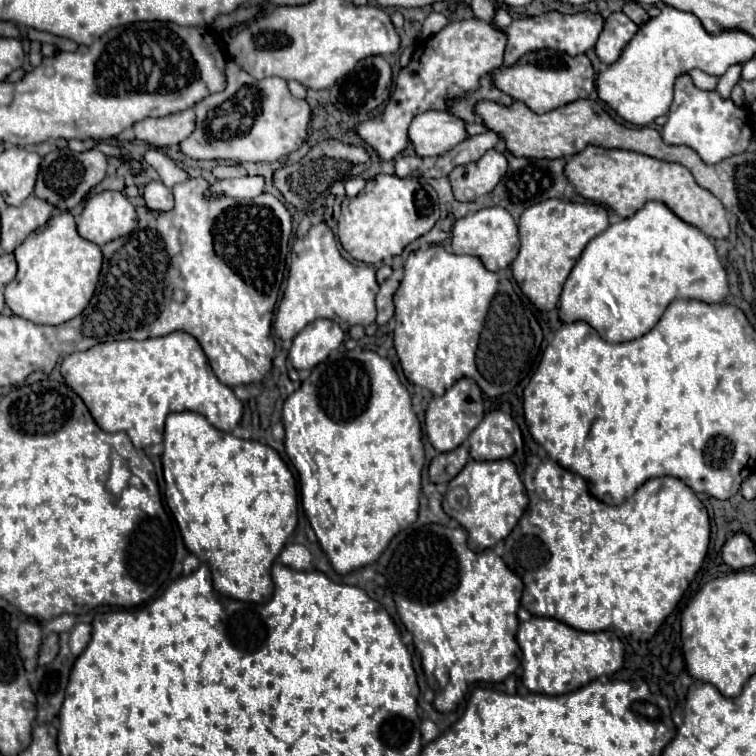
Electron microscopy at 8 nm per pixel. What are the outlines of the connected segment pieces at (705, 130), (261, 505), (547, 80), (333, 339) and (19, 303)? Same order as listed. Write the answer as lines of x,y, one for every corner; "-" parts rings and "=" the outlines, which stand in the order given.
680,76
674,86
674,102
670,106
668,122
662,128
662,140
674,146
690,146
706,164
718,164
732,154
748,148
754,132
754,120
746,108
738,108
732,100
722,100
716,90
698,90
692,78
=
196,412
168,414
162,443
166,504
178,522
186,548
208,565
216,592
244,602
268,602
274,586
270,568
298,524
299,490
286,462
274,448
220,432
=
542,50
538,54
536,52
526,54
510,68
496,70
494,84
502,92
506,92
512,100
524,102
536,114
544,114
554,108
566,106
578,98
588,98
588,94
594,90
594,70
584,54
572,58
564,52
=
320,318
296,334
288,358
296,370
312,370
316,364
324,362
324,358
328,358
328,354
336,350
342,340
342,328
332,320
=
70,212
54,214
46,226
34,230
14,250
18,262
16,278
4,288
12,314
36,324
64,324
76,318
90,302
102,268
100,246
80,238

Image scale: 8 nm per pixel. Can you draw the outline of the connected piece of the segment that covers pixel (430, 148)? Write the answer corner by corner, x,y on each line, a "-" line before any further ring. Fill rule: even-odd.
450,112
418,114
408,128
408,140
416,156
422,158
436,158
466,138
468,134
464,130
464,122

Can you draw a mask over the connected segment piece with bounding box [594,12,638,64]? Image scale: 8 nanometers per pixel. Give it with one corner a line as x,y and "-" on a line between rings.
612,12
606,18
604,30
594,46
598,58
604,64
612,64
620,56
620,50
632,40
636,30
638,26
624,12

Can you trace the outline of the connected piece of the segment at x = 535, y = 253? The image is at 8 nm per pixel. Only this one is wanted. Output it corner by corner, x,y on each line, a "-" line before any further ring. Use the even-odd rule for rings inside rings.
546,200
530,206
520,216
520,252
512,262
512,274
520,290
538,310
552,310
558,304
562,286
580,258
586,244
608,228
608,212
602,204
578,204

